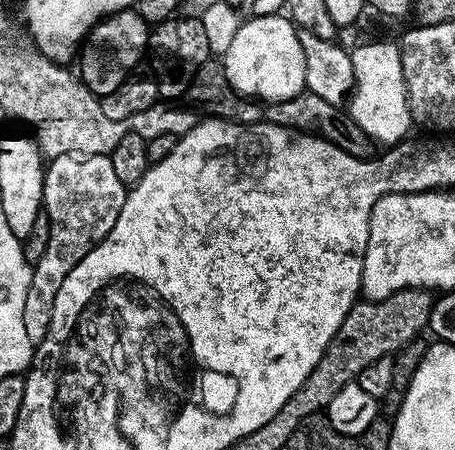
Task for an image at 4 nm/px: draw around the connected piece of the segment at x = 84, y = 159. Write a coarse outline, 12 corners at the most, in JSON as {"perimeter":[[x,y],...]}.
{"perimeter":[[107,154],[47,163],[50,240],[22,308],[40,343],[74,264],[114,228],[128,190]]}

